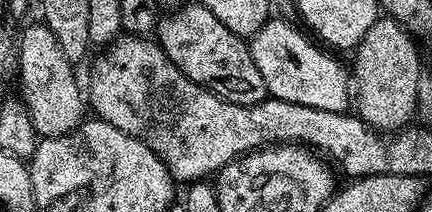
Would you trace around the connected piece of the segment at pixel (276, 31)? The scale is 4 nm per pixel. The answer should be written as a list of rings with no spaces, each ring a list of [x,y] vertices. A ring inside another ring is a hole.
[[[271,17],[249,40],[248,46],[256,69],[260,69],[260,77],[264,77],[267,96],[292,101],[292,105],[308,105],[308,109],[324,109],[328,113],[351,110],[352,79],[347,68],[345,71],[330,56],[333,54],[329,50],[316,47],[292,24]]]

